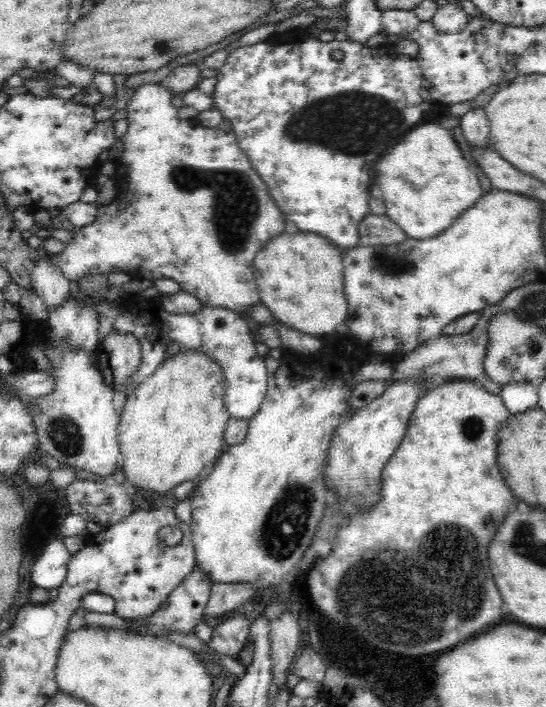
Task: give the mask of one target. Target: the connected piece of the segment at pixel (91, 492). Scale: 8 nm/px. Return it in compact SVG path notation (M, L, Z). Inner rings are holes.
M76 479L66 488L66 500L74 514L80 515L85 521L93 520L105 528L118 524L123 518L130 516L134 510L139 508L134 502L143 500L143 496L130 483L118 484L112 481Z

